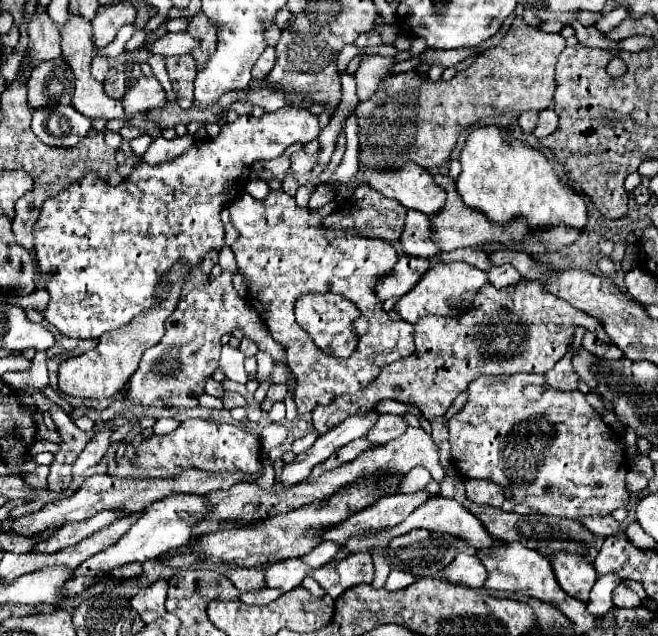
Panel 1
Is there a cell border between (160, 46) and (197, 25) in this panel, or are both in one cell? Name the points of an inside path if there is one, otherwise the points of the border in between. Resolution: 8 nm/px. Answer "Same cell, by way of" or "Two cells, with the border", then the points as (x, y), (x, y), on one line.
Two cells, with the border (183, 32), (188, 33), (190, 34), (190, 36), (193, 36), (194, 38), (198, 39), (199, 47), (197, 47), (197, 49), (195, 49), (191, 54)

